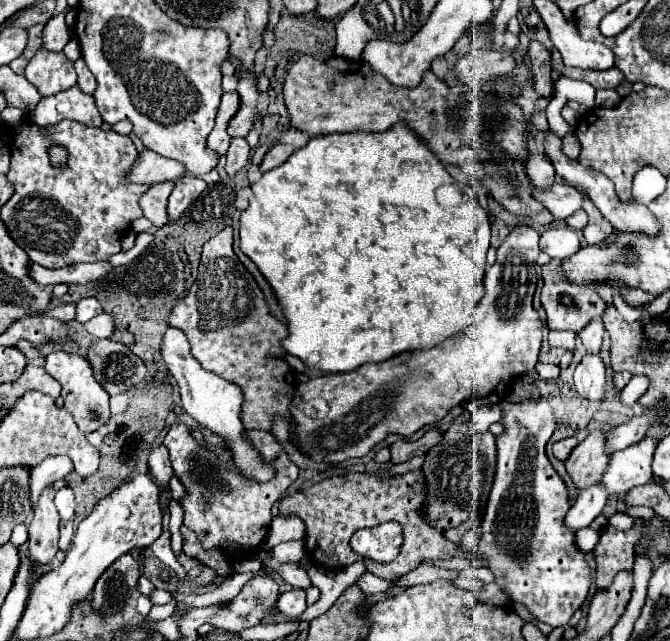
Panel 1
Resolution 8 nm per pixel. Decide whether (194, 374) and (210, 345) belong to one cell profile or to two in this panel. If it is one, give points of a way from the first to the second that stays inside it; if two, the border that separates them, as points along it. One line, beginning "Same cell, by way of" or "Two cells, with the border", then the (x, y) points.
Two cells, with the border (170, 327), (179, 328), (179, 330), (185, 333), (192, 346), (192, 355), (205, 370), (241, 388), (244, 400), (240, 417), (247, 432)

